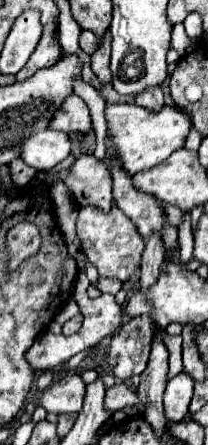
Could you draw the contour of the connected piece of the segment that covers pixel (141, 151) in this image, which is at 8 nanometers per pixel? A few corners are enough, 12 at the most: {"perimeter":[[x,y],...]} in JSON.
{"perimeter":[[108,104],[112,146],[130,174],[184,148],[192,118]]}

